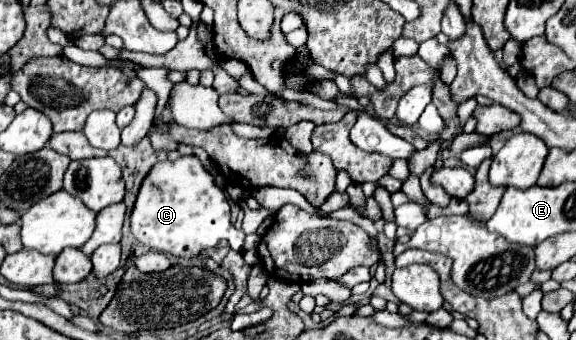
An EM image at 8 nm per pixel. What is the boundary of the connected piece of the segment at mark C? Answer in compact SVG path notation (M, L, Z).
M181 155L175 161L159 161L151 167L151 171L145 175L141 189L137 193L137 201L131 213L131 233L139 243L145 247L181 257L181 259L195 259L199 257L207 247L217 247L221 239L229 239L231 249L239 251L243 247L245 233L233 229L231 225L231 205L221 187L217 187L215 177L203 167L203 163L197 159L197 155Z

